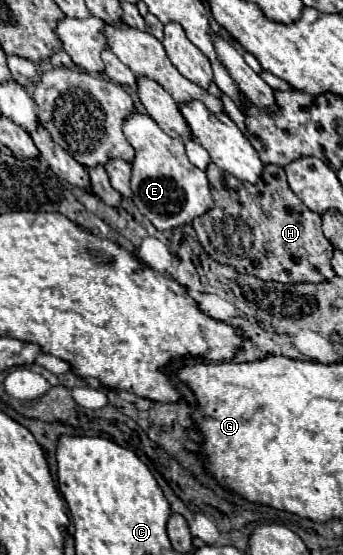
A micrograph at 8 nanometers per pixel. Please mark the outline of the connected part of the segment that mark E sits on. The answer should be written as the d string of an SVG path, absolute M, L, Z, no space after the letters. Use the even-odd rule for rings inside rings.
M138 112L126 120L124 134L136 150L132 162L132 202L158 230L164 232L190 224L214 206L206 172L190 164L180 138L168 136L150 116Z

